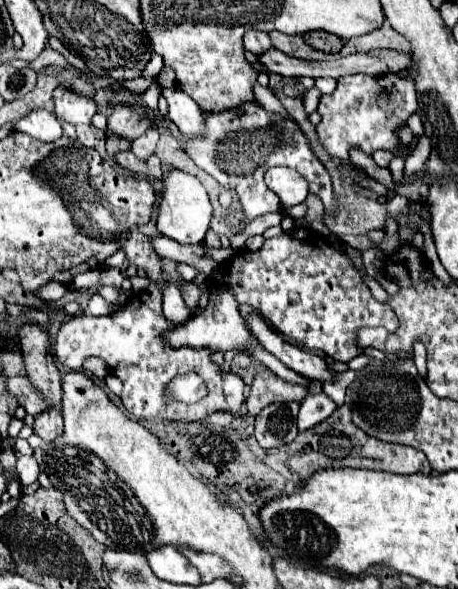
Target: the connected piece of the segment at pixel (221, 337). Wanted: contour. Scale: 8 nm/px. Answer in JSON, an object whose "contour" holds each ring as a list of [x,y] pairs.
{"contour":[[[220,292],[220,294],[212,296],[212,300],[204,312],[196,312],[196,316],[192,316],[184,324],[180,324],[164,334],[164,342],[170,348],[182,348],[182,346],[208,348],[210,352],[226,352],[226,350],[242,352],[244,348],[252,346],[254,340],[256,338],[252,336],[252,332],[248,332],[248,326],[244,324],[244,318],[240,316],[236,300],[230,292]]]}

